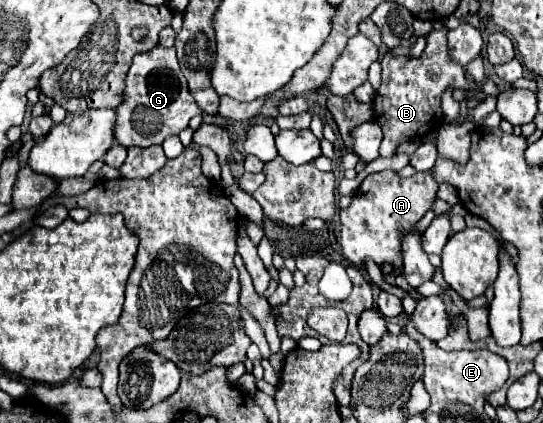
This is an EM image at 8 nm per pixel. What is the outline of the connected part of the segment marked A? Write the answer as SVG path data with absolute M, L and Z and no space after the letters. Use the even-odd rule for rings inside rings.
M394 170L376 172L364 178L354 200L348 208L340 210L342 222L342 252L344 256L358 268L366 270L366 260L374 260L378 266L392 264L396 270L402 262L400 240L402 234L412 228L432 206L436 198L438 182L432 178L430 172L418 172L412 178L400 178Z

